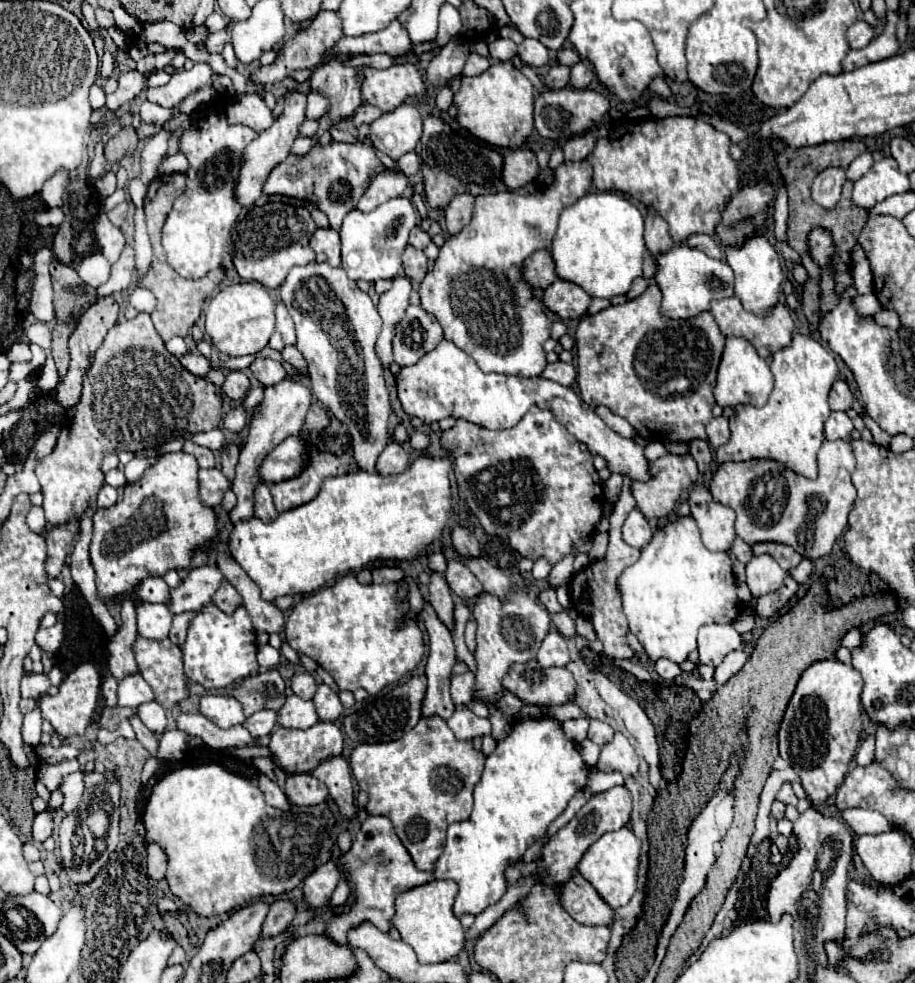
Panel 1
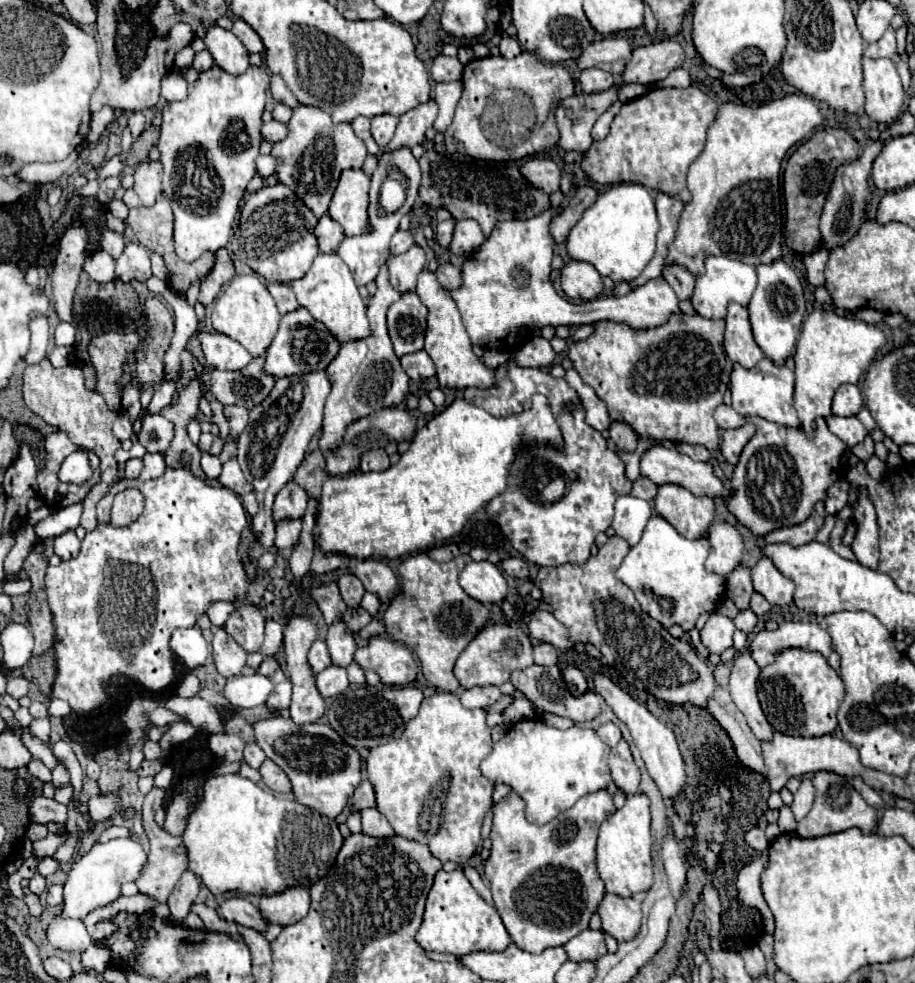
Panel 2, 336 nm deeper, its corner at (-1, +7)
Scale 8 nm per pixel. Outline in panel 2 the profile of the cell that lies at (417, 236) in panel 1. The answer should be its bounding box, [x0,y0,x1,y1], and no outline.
[392,231,414,255]

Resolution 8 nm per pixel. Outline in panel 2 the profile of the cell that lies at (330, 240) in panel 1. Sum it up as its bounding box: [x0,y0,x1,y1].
[314,215,344,253]

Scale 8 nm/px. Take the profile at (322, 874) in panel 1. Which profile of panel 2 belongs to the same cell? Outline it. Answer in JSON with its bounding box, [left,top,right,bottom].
[260,887,310,927]

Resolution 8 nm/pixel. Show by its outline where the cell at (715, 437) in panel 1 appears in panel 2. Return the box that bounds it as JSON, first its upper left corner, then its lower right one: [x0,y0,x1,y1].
[714,405,744,429]

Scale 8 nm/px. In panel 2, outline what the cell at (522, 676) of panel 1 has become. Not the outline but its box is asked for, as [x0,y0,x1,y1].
[512,665,602,723]

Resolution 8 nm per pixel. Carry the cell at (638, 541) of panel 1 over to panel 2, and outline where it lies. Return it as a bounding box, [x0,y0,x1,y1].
[612,495,652,547]

